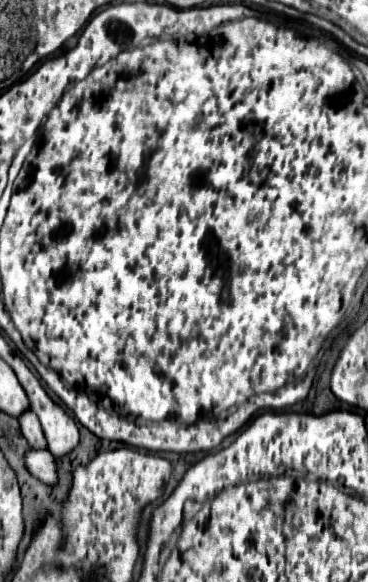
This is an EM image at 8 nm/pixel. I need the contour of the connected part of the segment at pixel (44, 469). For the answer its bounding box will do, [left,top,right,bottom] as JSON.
[25,448,57,486]

